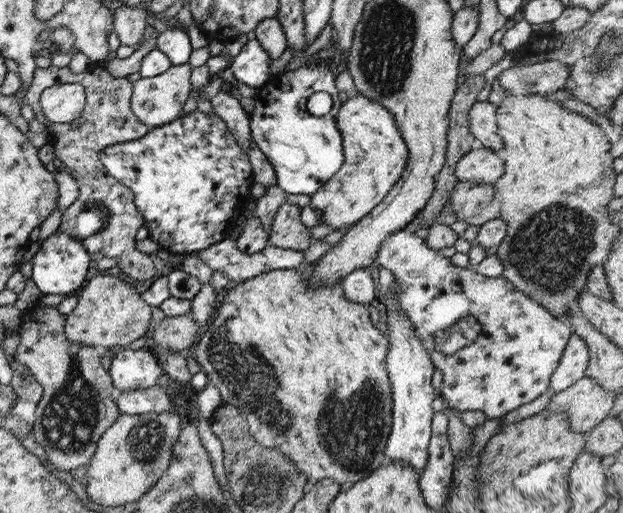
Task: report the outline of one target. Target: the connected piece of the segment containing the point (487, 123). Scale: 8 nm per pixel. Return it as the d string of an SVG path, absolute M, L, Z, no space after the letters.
M488 101L476 102L471 105L467 117L469 117L469 133L476 145L500 152L502 142L497 134L496 105Z

